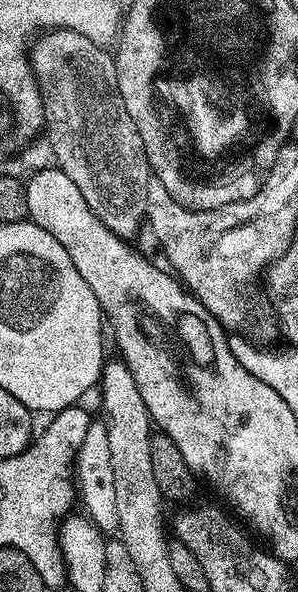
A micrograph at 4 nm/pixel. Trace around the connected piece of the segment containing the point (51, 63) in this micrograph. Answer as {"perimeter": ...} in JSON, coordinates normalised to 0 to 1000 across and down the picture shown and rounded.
{"perimeter":[[[168,49],[114,69],[97,96],[104,118],[117,125],[131,154],[144,164],[151,228],[164,240],[178,243],[181,262],[191,264],[188,277],[195,285],[211,287],[218,297],[232,297],[232,304],[245,304],[245,311],[258,314],[258,324],[285,334],[285,345],[312,358],[312,365],[326,368],[332,378],[346,380],[366,394],[383,395],[389,402],[430,405],[426,402],[446,400],[466,387],[483,387],[493,365],[493,313],[513,296],[507,292],[507,279],[497,277],[487,264],[487,243],[473,243],[473,223],[460,223],[460,209],[446,209],[446,196],[433,196],[433,189],[419,189],[419,176],[406,169],[406,149],[393,149],[393,115],[386,113],[376,86],[312,74],[312,68],[285,68],[285,61],[272,61],[272,54]]]}

